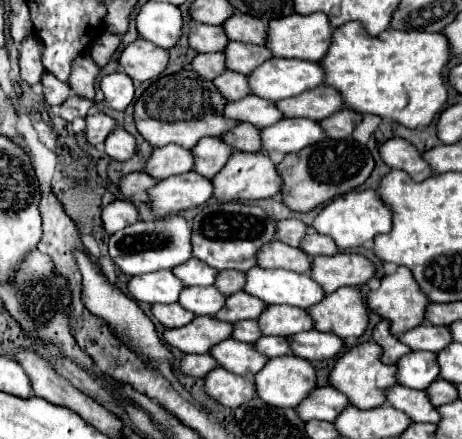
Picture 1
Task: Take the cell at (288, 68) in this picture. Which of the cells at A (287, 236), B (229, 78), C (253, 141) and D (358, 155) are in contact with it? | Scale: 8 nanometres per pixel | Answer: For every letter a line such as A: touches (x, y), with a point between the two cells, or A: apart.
A: apart
B: touches (249, 84)
C: apart
D: apart

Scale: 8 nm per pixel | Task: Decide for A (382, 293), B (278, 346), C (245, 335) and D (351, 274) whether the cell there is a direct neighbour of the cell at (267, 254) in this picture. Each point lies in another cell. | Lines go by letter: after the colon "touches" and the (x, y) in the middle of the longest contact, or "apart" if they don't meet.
A: apart
B: apart
C: apart
D: touches (311, 264)

